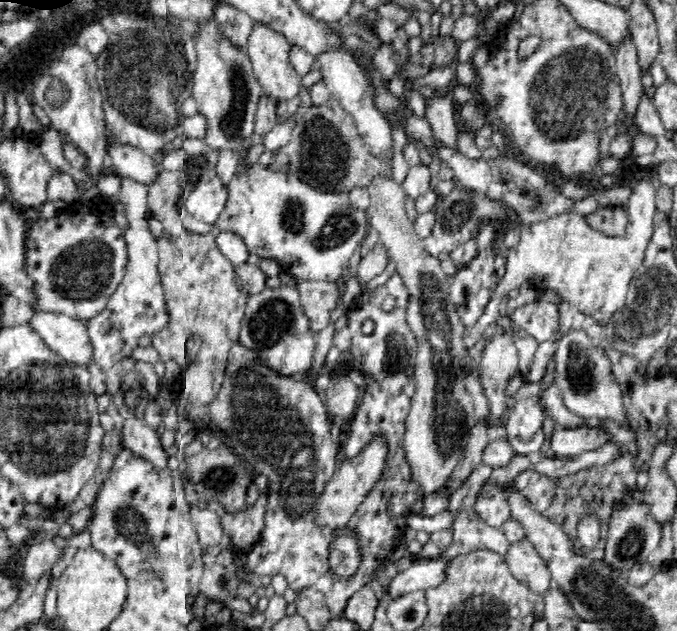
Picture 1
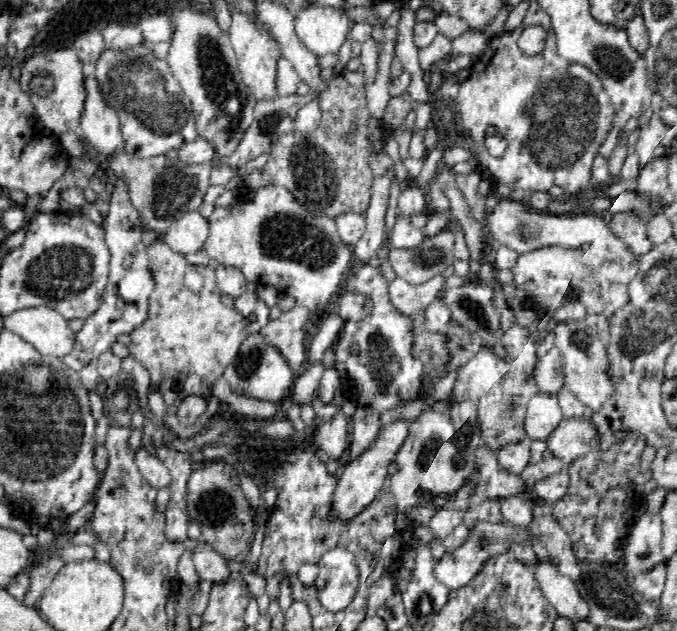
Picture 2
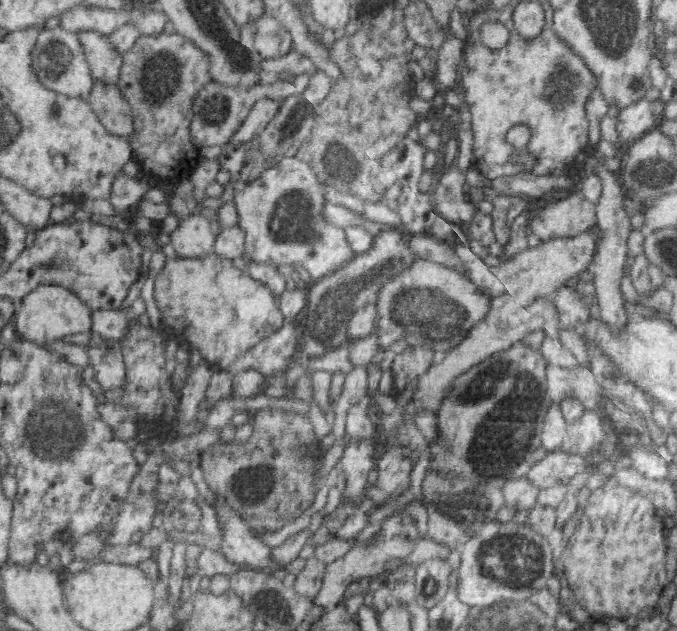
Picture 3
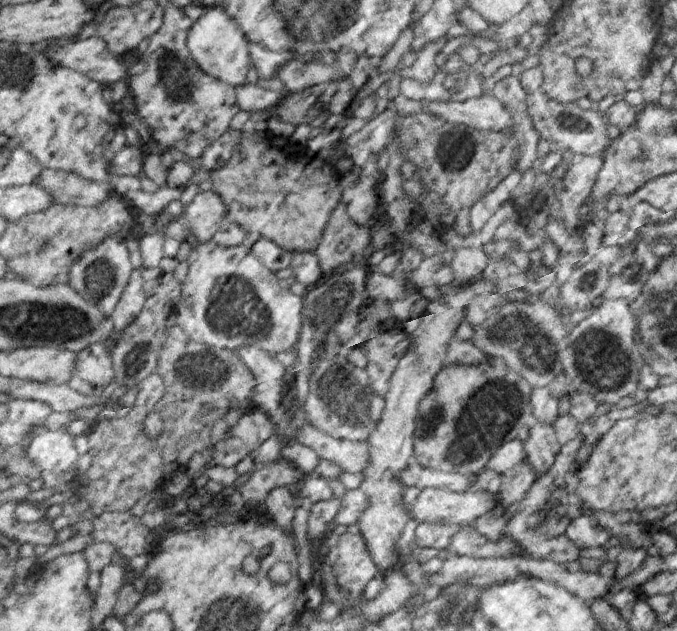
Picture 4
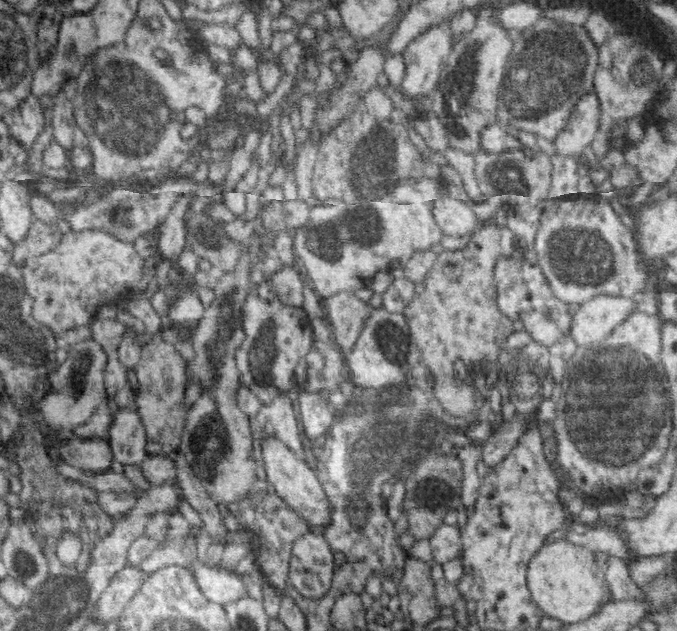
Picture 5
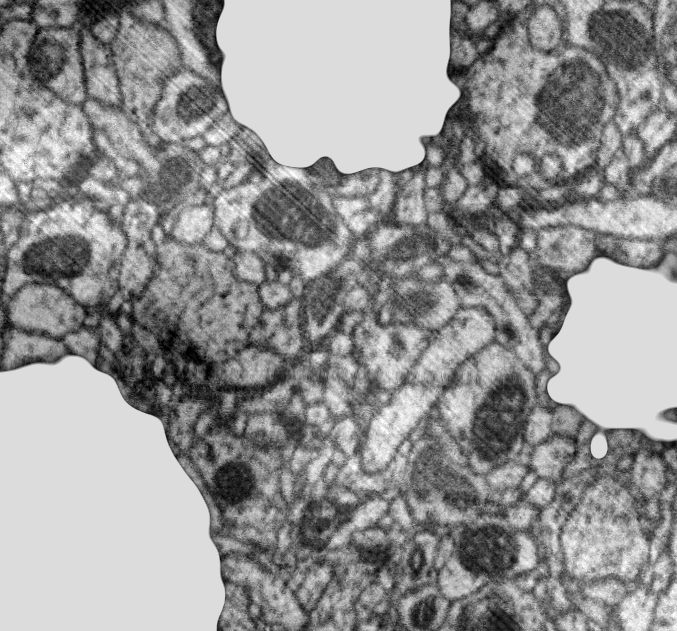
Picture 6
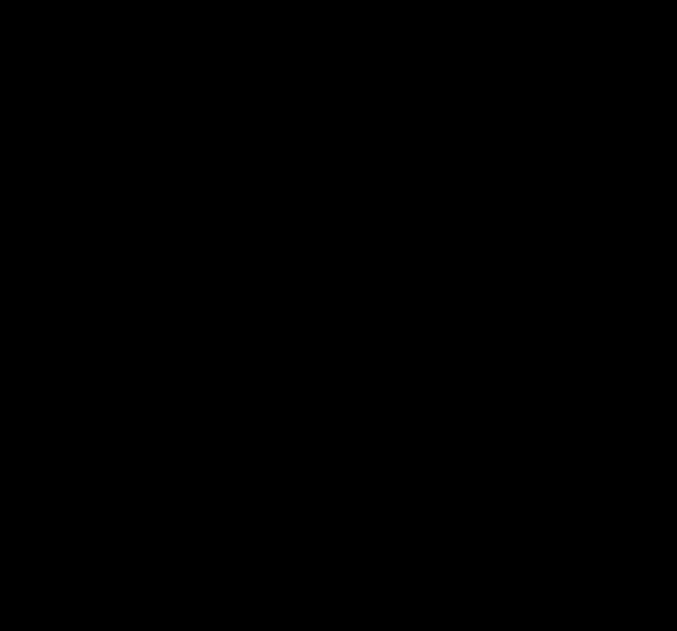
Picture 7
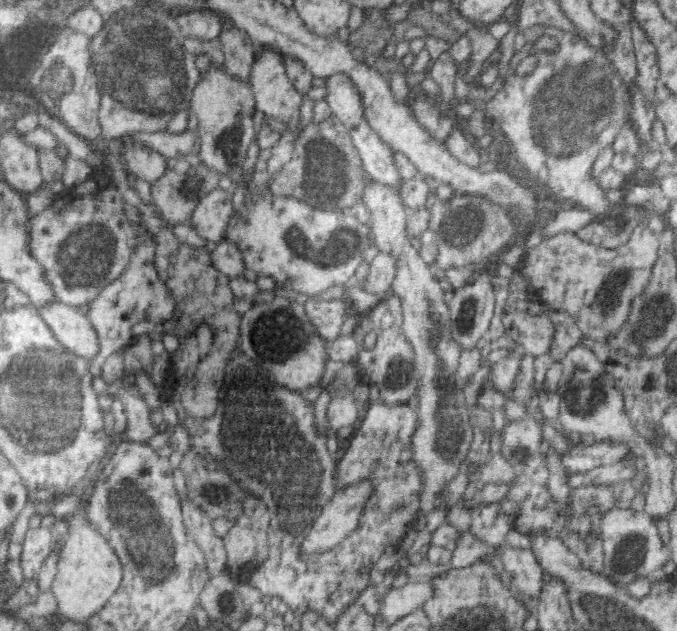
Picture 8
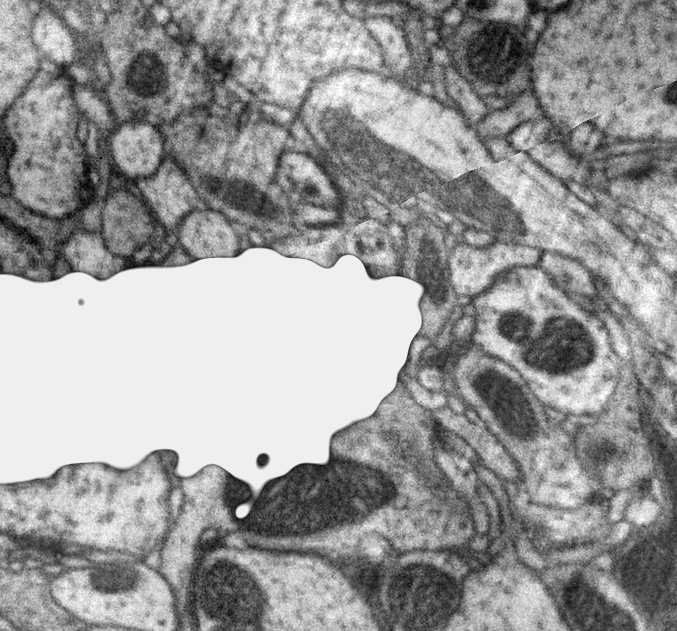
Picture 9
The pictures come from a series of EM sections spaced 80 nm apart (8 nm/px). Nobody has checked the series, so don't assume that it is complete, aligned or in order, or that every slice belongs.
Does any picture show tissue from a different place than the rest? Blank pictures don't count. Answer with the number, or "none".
9

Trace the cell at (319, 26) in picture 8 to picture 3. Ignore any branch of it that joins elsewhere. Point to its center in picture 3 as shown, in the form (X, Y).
(330, 4)

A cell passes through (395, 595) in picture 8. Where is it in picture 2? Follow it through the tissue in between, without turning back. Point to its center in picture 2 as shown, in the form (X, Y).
(456, 570)

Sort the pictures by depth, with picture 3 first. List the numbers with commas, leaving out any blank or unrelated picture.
3, 4, 6, 2, 5, 1, 8

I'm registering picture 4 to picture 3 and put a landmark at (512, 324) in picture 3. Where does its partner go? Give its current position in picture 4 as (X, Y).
(391, 468)

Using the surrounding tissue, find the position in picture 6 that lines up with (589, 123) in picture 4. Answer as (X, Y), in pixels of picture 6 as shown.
(271, 610)

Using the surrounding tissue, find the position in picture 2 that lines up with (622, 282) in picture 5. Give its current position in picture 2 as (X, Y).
(25, 297)

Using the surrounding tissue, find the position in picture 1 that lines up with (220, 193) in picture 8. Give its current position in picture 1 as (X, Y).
(219, 178)

